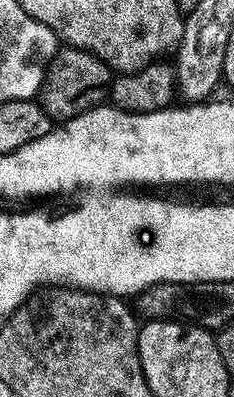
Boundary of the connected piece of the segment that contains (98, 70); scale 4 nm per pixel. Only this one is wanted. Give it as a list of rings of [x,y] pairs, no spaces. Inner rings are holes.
[[[63,46],[49,62],[43,85],[39,88],[37,103],[53,122],[72,120],[77,118],[77,114],[85,114],[85,110],[100,107],[108,99],[112,79],[111,69],[91,52]]]

